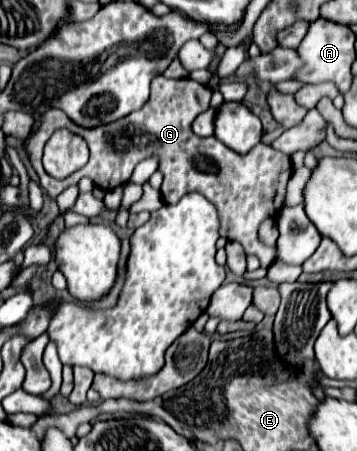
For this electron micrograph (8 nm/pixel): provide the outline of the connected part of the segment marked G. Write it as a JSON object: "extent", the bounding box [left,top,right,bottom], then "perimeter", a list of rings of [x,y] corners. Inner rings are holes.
{"extent":[29,76,291,268],"perimeter":[[[155,76],[151,80],[151,96],[143,104],[141,110],[135,110],[115,122],[97,126],[97,128],[83,128],[77,126],[63,110],[47,110],[43,114],[43,122],[39,132],[29,140],[29,156],[31,164],[39,176],[39,186],[51,196],[59,196],[71,184],[77,184],[75,178],[57,180],[51,178],[41,164],[43,146],[51,138],[51,134],[59,128],[69,128],[71,132],[85,136],[91,156],[85,166],[85,176],[93,180],[103,192],[117,188],[119,184],[127,182],[131,170],[145,160],[147,156],[155,156],[159,160],[159,172],[163,172],[163,202],[175,204],[181,196],[189,192],[203,194],[213,206],[217,206],[219,214],[219,234],[227,240],[235,240],[243,246],[245,254],[255,254],[261,260],[261,266],[267,268],[275,258],[275,248],[265,246],[257,238],[259,224],[263,218],[275,218],[277,212],[283,208],[285,186],[291,178],[291,160],[287,154],[273,150],[271,146],[253,148],[249,154],[239,156],[223,146],[215,136],[199,138],[191,132],[191,122],[197,114],[205,112],[211,102],[211,88],[199,84],[191,78],[169,80],[163,76]]]}

